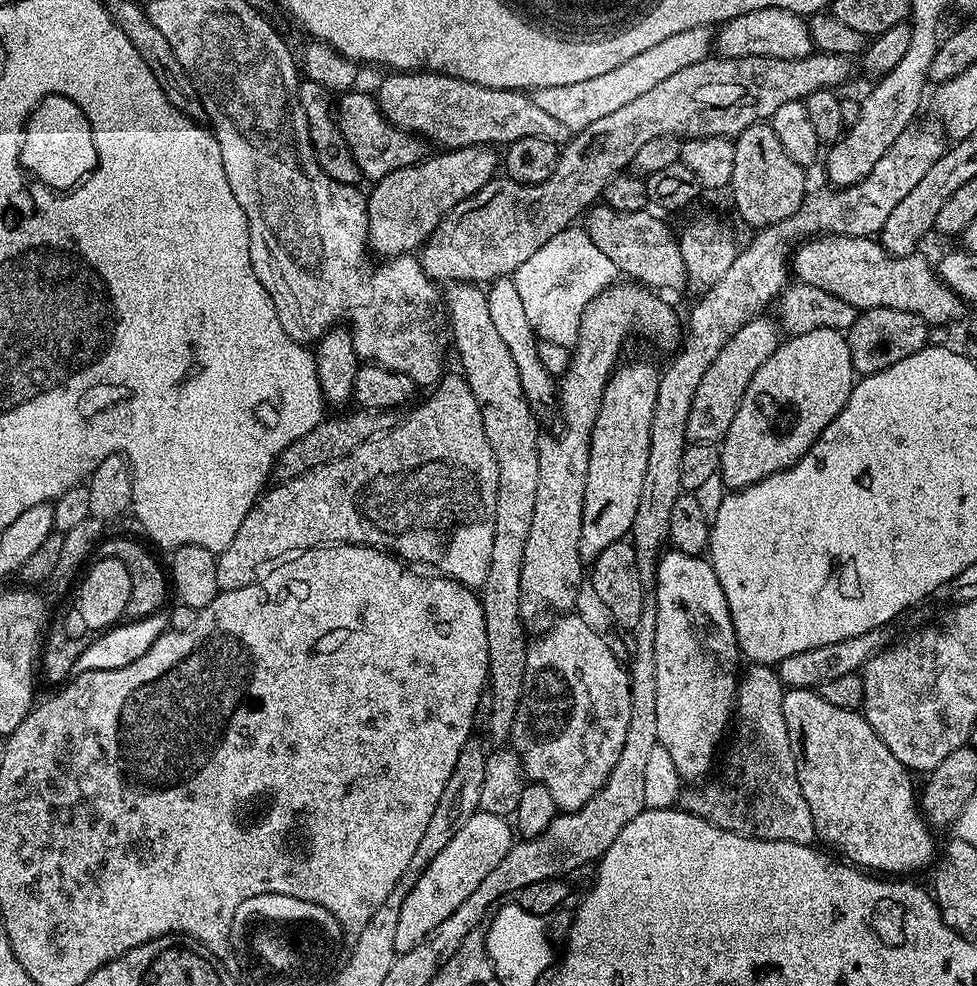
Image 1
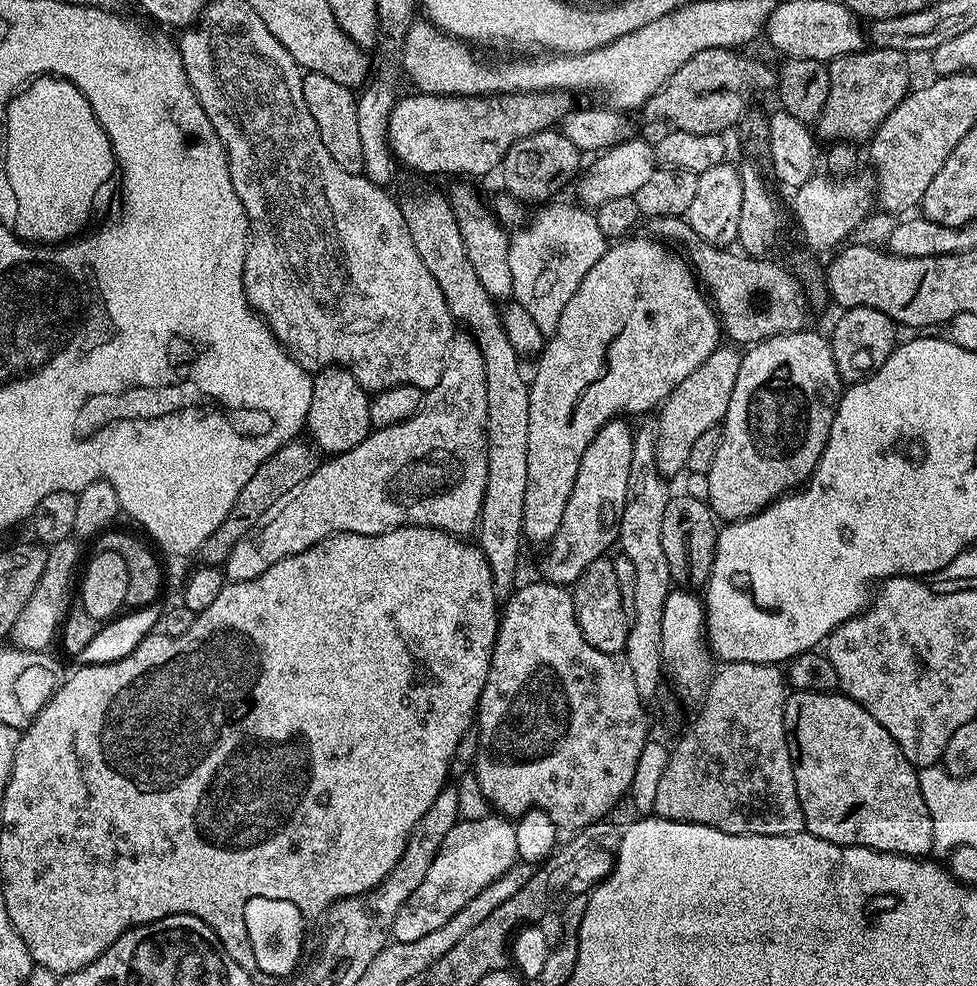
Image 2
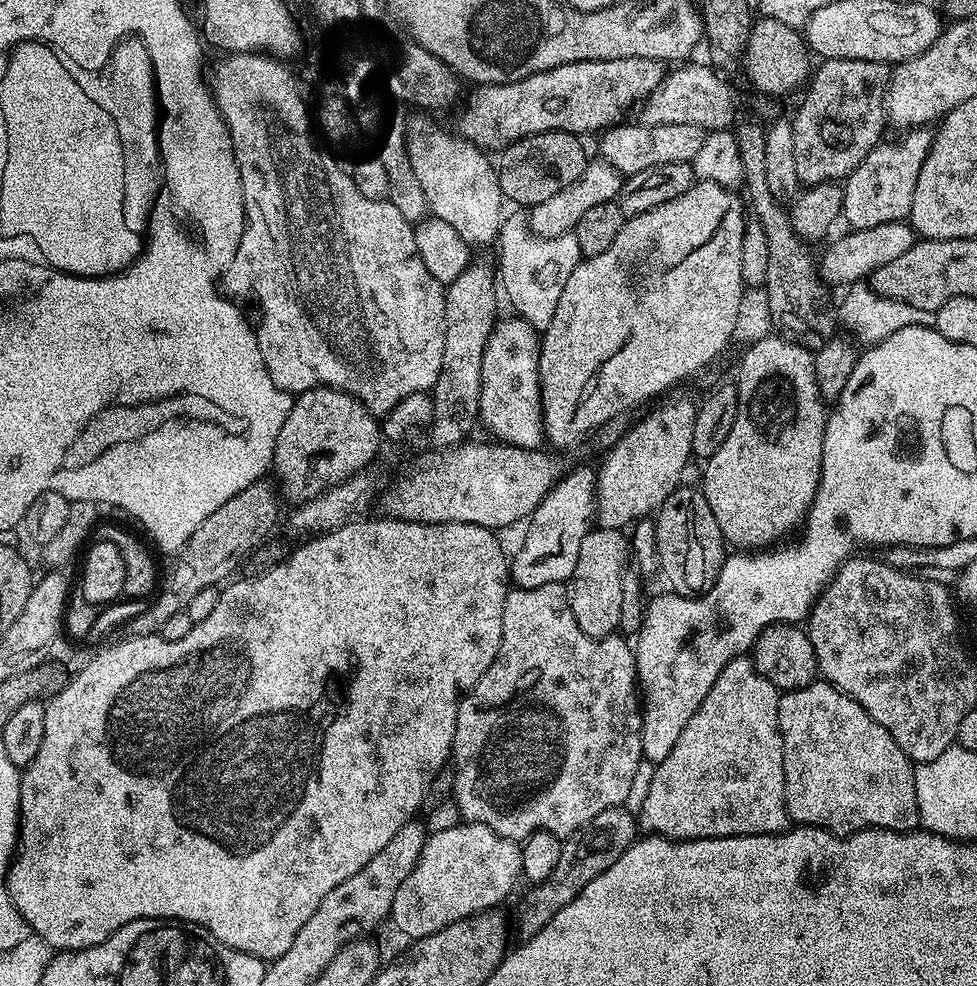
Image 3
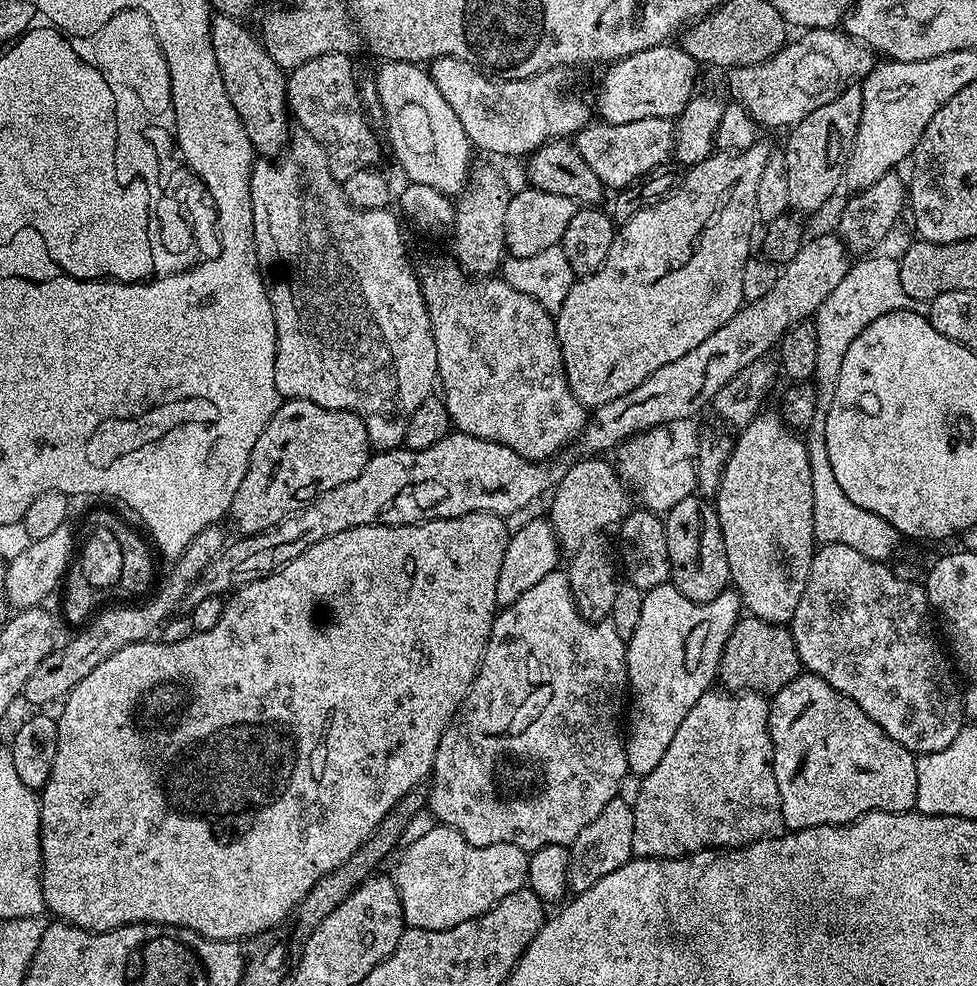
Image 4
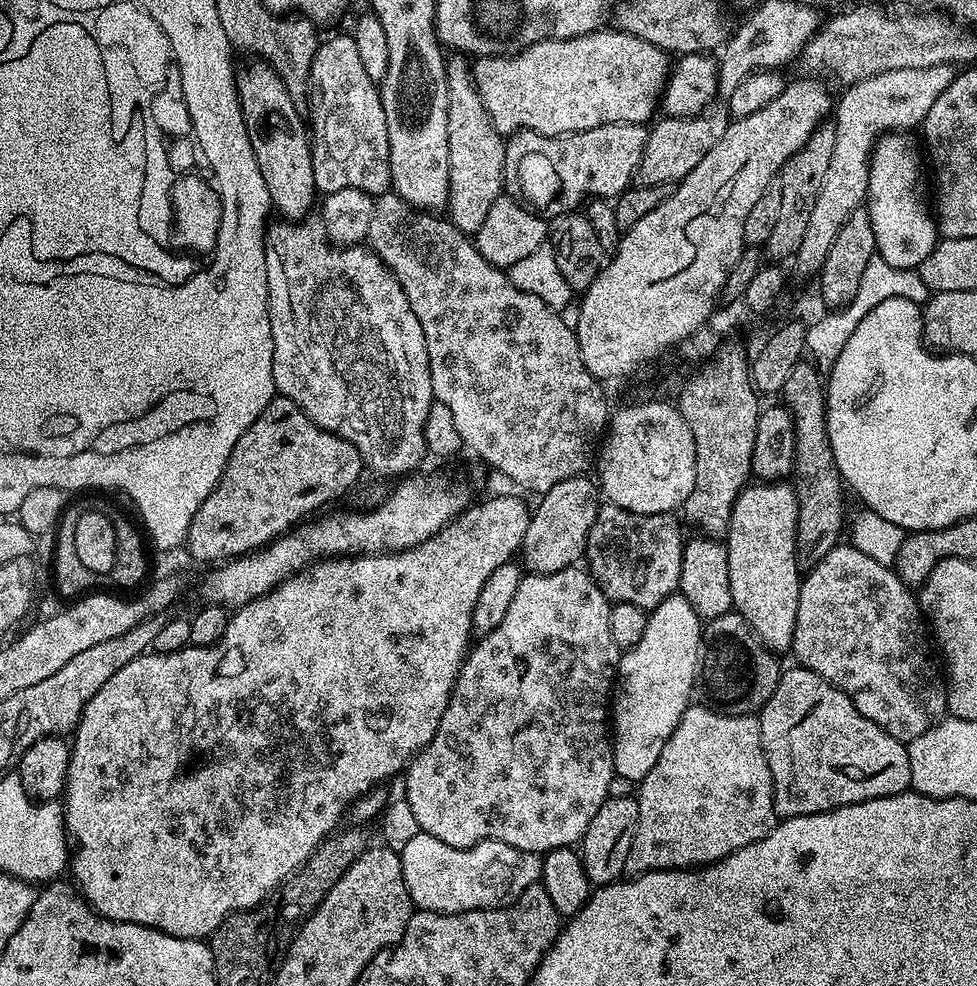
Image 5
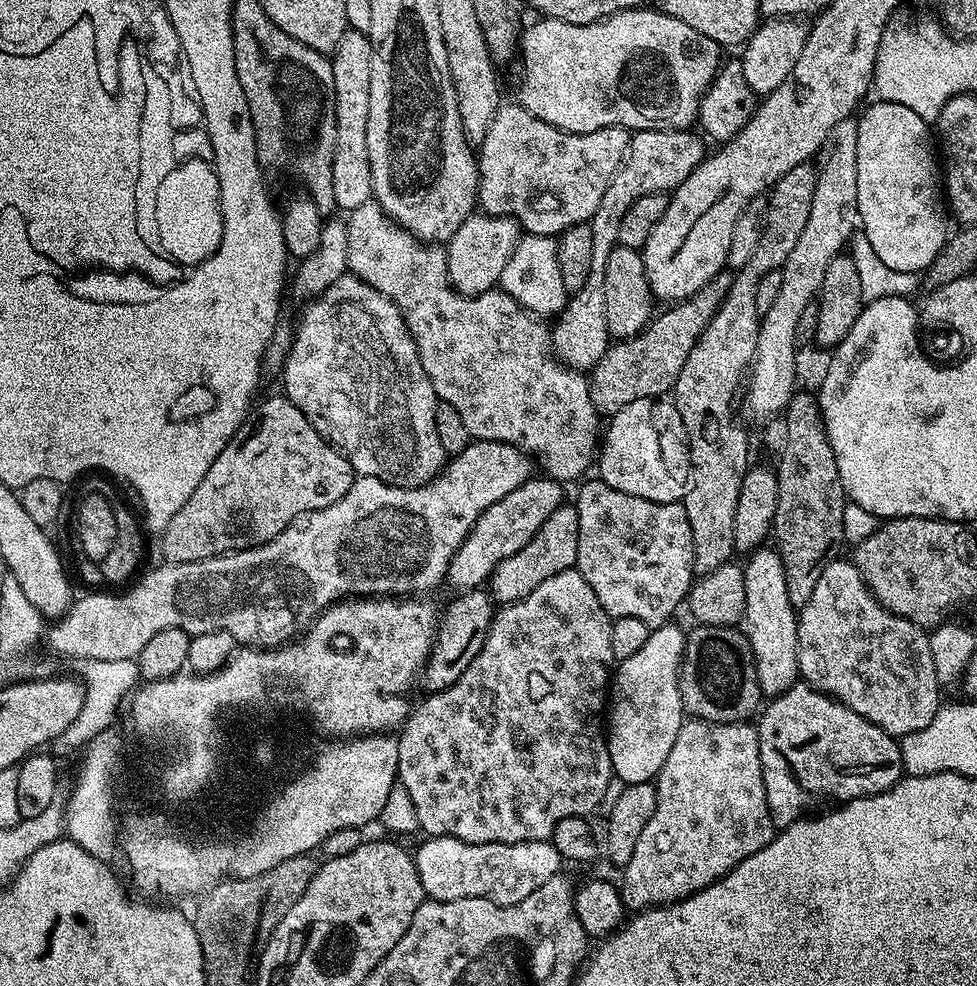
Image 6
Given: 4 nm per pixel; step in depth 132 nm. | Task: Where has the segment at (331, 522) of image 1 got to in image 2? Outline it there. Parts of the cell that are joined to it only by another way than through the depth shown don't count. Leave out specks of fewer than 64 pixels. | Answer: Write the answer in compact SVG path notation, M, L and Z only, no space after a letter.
M460 330L455 333L450 342L450 350L446 358L446 366L442 370L442 378L438 378L438 386L427 389L424 392L424 403L417 410L416 415L406 422L398 422L394 426L377 428L369 432L367 438L358 442L350 450L333 455L325 459L325 462L317 463L314 474L306 478L290 494L286 494L284 501L265 519L259 528L243 536L242 539L230 550L230 554L224 559L222 571L231 583L246 582L258 578L258 574L266 574L274 562L282 562L282 558L290 558L290 554L298 554L318 542L322 542L327 536L333 536L339 532L353 532L354 534L370 534L377 536L383 532L388 532L391 528L441 528L444 532L453 534L465 534L477 527L480 519L480 507L486 494L486 474L488 473L488 403L486 402L486 362L482 360L479 346L467 331Z

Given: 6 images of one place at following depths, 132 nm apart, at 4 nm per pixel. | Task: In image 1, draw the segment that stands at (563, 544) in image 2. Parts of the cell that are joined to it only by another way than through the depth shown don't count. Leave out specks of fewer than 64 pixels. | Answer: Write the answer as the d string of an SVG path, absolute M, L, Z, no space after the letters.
M627 360L613 371L612 379L608 381L600 403L600 414L592 427L592 438L588 441L588 473L580 535L580 558L585 562L596 560L610 542L623 540L631 533L634 514L638 514L638 498L642 498L642 478L646 458L650 458L650 418L654 416L661 369L655 368L648 360Z

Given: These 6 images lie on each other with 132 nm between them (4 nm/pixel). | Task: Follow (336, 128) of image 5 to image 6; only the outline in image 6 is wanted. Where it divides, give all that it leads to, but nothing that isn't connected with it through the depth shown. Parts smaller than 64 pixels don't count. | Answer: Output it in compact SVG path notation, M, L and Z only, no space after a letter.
M348 28L342 34L342 42L338 42L336 51L331 53L330 59L334 74L338 122L337 150L334 154L334 200L337 209L349 213L373 199L370 154L366 146L366 118L370 114L370 62L372 61L372 43L368 33Z

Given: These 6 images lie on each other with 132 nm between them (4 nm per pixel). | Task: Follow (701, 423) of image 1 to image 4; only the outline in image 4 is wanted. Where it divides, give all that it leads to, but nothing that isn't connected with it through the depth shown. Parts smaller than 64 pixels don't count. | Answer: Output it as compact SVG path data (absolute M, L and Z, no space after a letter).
M604 458L584 459L588 460L580 460L577 464L569 463L566 474L551 493L552 509L546 513L556 540L568 554L578 551L590 535L603 533L611 524L612 527L619 525L630 511L629 493L624 481L617 475L617 469L611 463L608 465Z

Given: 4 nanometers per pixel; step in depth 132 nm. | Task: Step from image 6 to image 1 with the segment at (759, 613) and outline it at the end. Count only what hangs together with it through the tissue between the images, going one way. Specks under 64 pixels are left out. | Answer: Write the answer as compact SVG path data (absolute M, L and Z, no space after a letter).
M823 328L810 330L810 334L788 336L754 370L754 378L746 386L746 394L742 394L742 402L734 414L734 422L730 422L730 430L726 430L720 449L720 471L724 487L728 490L749 488L751 484L762 482L775 472L794 466L814 446L814 442L834 422L834 418L846 406L852 393L854 371L852 369L851 352L848 338L838 330Z

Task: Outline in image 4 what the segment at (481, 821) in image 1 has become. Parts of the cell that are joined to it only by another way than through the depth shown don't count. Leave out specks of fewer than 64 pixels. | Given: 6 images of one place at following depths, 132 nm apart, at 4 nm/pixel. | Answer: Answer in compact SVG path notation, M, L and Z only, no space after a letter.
M443 826L435 827L429 832L422 833L404 853L399 853L401 856L396 864L394 879L407 927L418 930L450 930L458 926L458 922L478 918L483 912L488 912L498 902L502 902L506 894L514 894L514 890L527 885L529 853L523 852L518 846L474 846L468 844L466 838L458 834L458 830Z

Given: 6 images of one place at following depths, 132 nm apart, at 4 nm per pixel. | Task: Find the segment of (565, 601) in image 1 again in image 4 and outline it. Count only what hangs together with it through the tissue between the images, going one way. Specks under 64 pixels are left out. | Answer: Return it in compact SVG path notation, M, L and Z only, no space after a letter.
M757 142L745 152L713 154L702 162L691 165L683 173L680 187L674 189L671 196L665 200L658 200L655 204L646 205L626 223L619 225L614 242L610 246L610 254L606 254L606 262L602 262L598 270L594 270L588 276L573 279L570 294L566 294L566 302L562 302L560 309L554 313L554 319L568 385L574 398L578 398L578 402L583 404L585 409L591 410L606 402L614 402L614 398L622 398L622 394L630 394L630 390L634 390L634 386L642 386L642 382L646 382L646 378L650 378L654 370L662 370L666 362L675 362L677 358L682 358L682 354L690 354L690 350L694 350L701 342L706 342L706 338L710 338L714 330L726 326L726 322L730 322L734 314L740 311L745 303L742 294L742 270L750 258L748 243L752 240L752 231L755 230L756 224L758 228L756 215L758 178L762 178L762 169L766 167L769 155L770 148L767 148L764 142Z

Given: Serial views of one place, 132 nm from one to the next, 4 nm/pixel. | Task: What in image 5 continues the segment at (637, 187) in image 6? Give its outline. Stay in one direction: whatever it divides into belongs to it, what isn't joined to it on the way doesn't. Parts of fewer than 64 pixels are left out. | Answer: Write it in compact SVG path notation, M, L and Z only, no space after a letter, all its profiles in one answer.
M709 107L698 116L687 118L669 116L657 119L651 125L646 146L642 150L640 164L636 167L635 183L642 186L658 186L659 184L676 184L684 180L686 174L690 174L690 170L694 170L694 166L698 166L698 162L702 162L702 158L710 154L718 138L726 134L730 123L727 107L716 107Z

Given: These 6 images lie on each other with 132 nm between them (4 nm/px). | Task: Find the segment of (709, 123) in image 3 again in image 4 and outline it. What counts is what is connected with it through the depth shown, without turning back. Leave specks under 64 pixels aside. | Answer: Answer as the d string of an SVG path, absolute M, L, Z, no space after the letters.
M839 27L810 28L784 45L764 64L733 68L727 73L728 92L742 105L757 125L791 129L806 114L834 102L857 82L863 81L876 67L878 60L871 48L865 47Z

